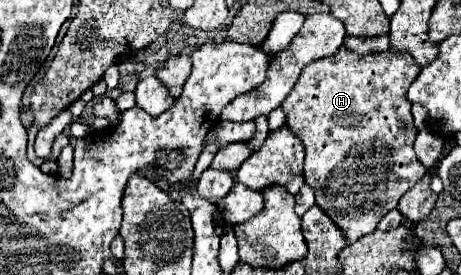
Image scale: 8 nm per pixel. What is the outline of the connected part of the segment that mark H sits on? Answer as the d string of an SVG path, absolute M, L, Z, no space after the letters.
M342 45L336 55L308 63L282 103L286 125L302 139L306 147L306 185L318 193L316 205L336 223L336 227L340 227L342 235L346 237L346 245L352 245L356 239L372 233L378 221L398 205L400 197L428 173L414 153L418 129L414 127L410 113L412 103L406 99L406 91L418 73L420 65L406 51L400 53L388 49L358 57L354 51Z

